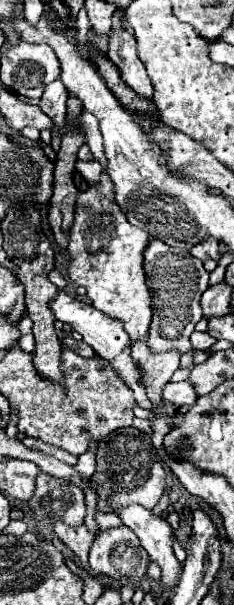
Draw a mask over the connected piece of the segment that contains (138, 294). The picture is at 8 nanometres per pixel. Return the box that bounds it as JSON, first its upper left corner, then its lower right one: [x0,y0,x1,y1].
[68,174,152,344]

